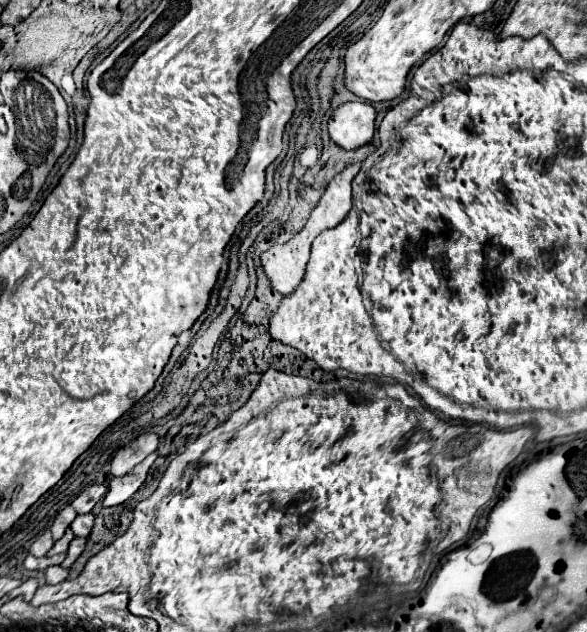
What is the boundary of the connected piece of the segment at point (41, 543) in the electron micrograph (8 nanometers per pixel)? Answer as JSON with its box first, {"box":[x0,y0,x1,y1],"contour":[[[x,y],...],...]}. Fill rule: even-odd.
{"box":[30,528,54,557],"contour":[[[47,528],[30,545],[30,553],[34,557],[44,557],[52,549],[52,545],[54,545],[54,539],[52,539],[51,531]]]}

